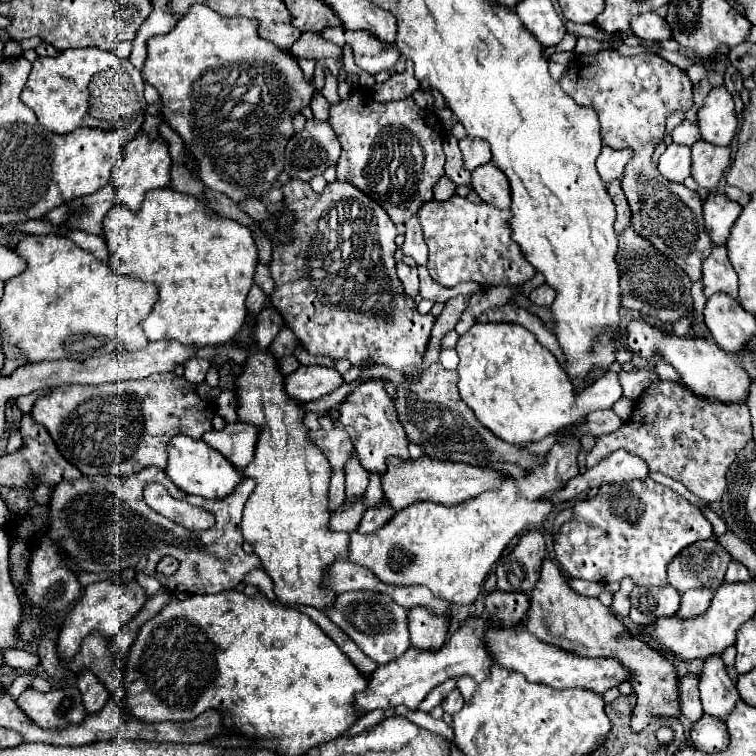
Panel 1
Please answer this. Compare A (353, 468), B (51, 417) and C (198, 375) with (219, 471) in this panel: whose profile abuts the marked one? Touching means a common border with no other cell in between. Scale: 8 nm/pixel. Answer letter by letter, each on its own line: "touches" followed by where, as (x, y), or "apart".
A: apart
B: touches (170, 439)
C: apart

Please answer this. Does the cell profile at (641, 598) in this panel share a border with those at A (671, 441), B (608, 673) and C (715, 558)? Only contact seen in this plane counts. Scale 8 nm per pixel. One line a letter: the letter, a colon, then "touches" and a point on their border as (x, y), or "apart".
A: apart
B: apart
C: touches (675, 588)

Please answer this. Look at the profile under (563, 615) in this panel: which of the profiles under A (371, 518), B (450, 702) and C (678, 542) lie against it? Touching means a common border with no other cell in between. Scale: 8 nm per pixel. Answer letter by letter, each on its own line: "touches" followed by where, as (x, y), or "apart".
A: apart
B: apart
C: touches (561, 568)

